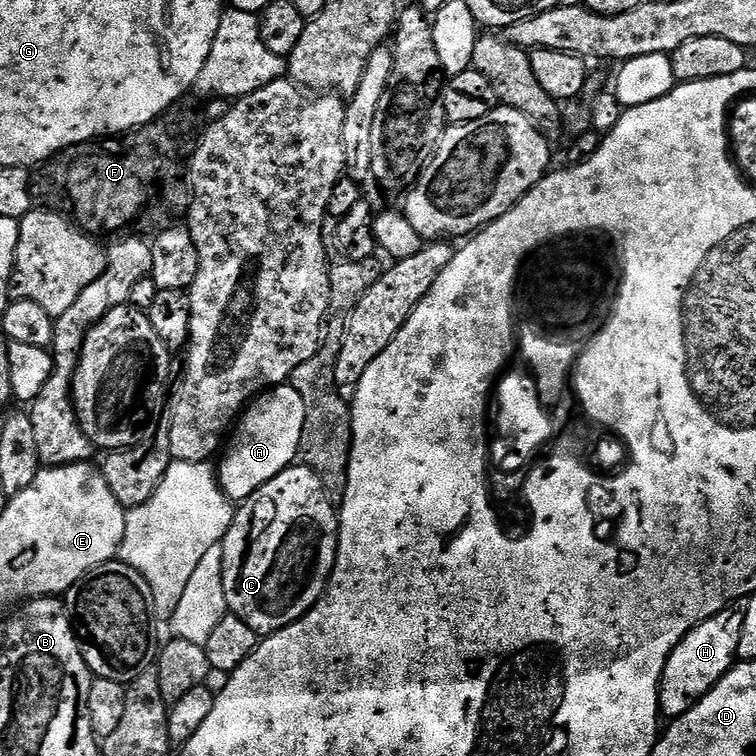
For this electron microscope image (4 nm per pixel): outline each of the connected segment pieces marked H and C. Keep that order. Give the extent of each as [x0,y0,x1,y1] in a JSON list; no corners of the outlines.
[[660,602,747,717],[220,466,340,637]]

